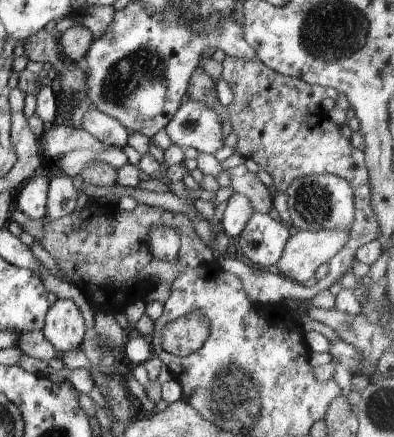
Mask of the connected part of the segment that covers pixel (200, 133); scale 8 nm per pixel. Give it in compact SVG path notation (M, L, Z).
M185 99L177 108L170 123L164 127L170 141L186 149L192 147L199 153L214 154L218 149L224 147L224 135L222 135L222 122L220 117L211 108L196 99Z

